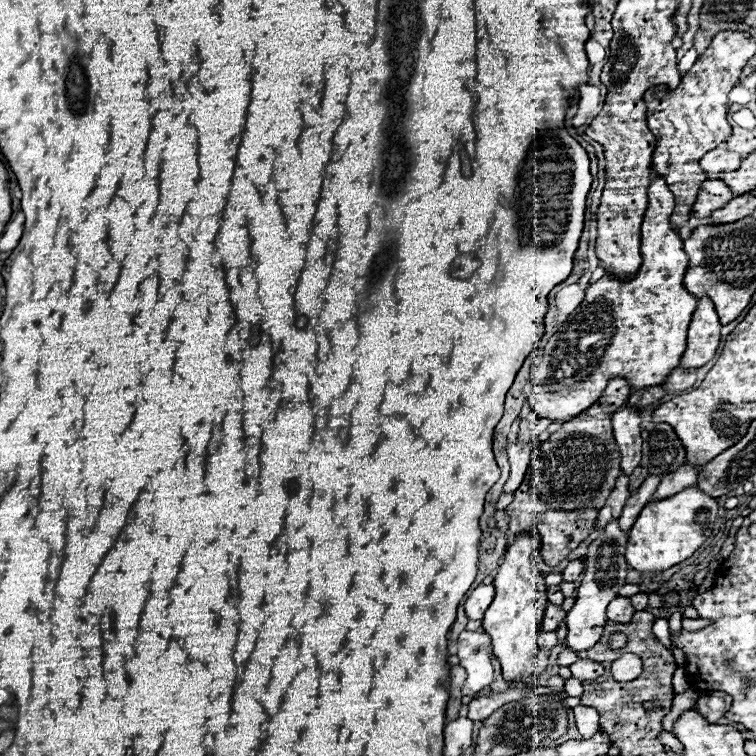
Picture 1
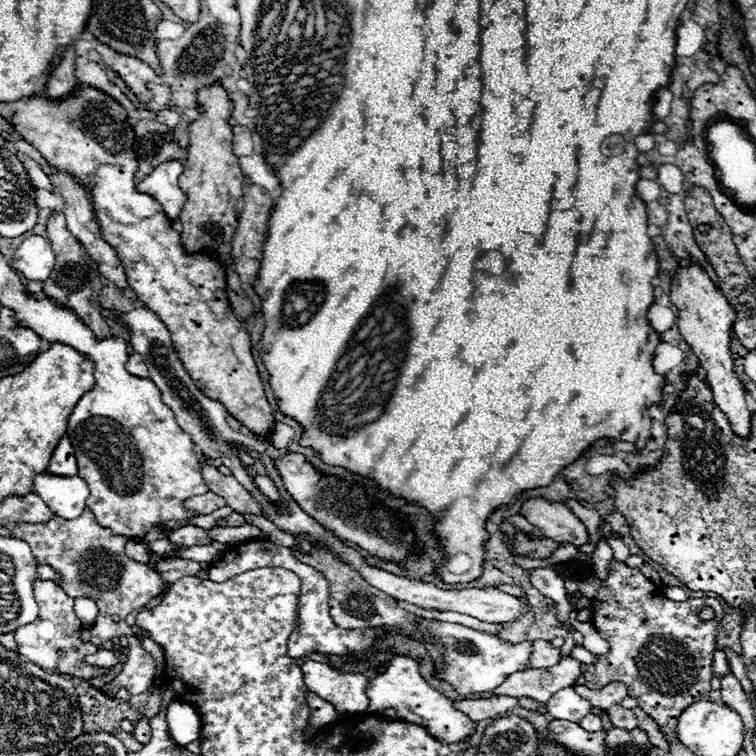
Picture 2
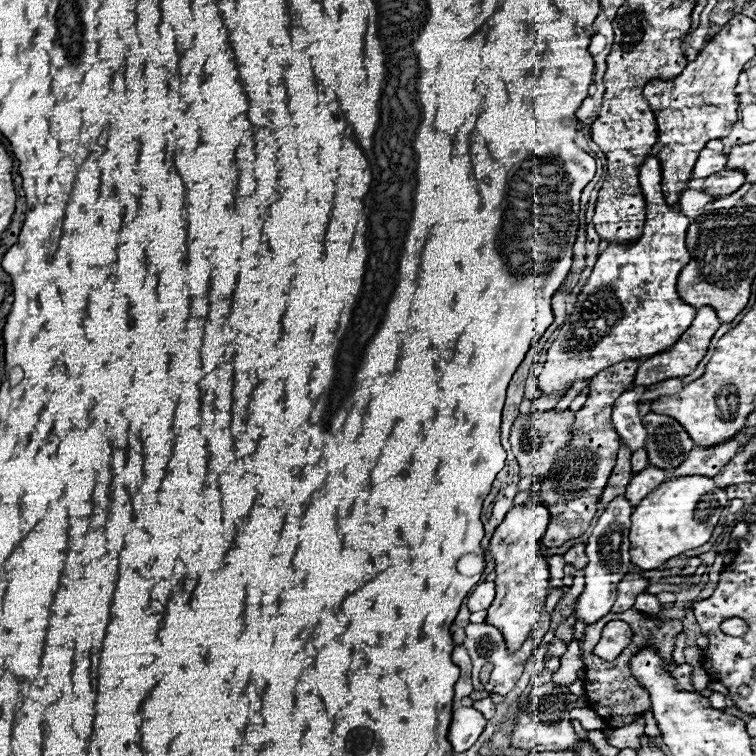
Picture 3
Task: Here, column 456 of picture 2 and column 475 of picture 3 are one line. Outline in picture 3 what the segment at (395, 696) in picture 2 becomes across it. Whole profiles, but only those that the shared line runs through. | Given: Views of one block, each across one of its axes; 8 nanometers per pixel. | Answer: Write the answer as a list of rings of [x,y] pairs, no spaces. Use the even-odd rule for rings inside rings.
[[[456,708],[448,730],[448,740],[454,752],[466,752],[482,734],[486,726],[484,716],[474,708]]]

